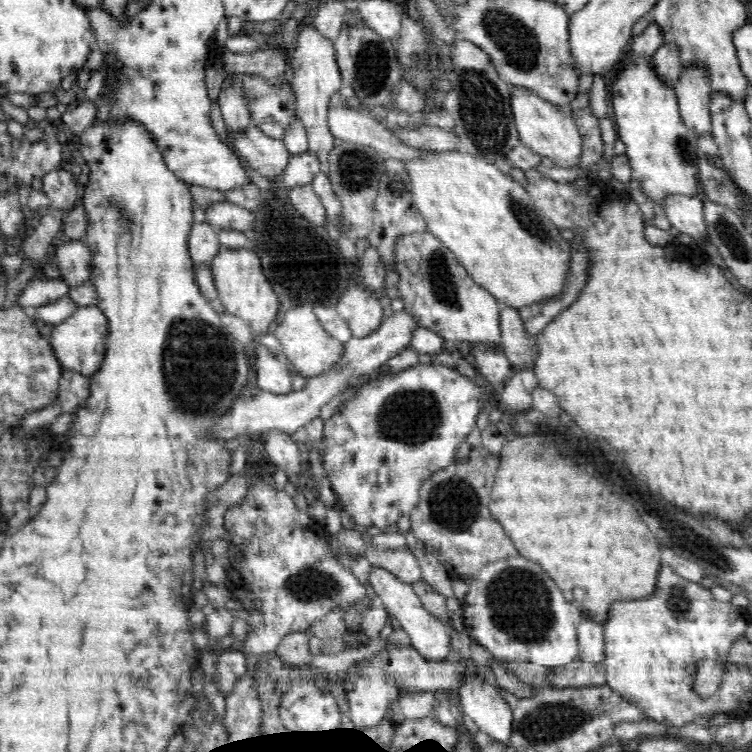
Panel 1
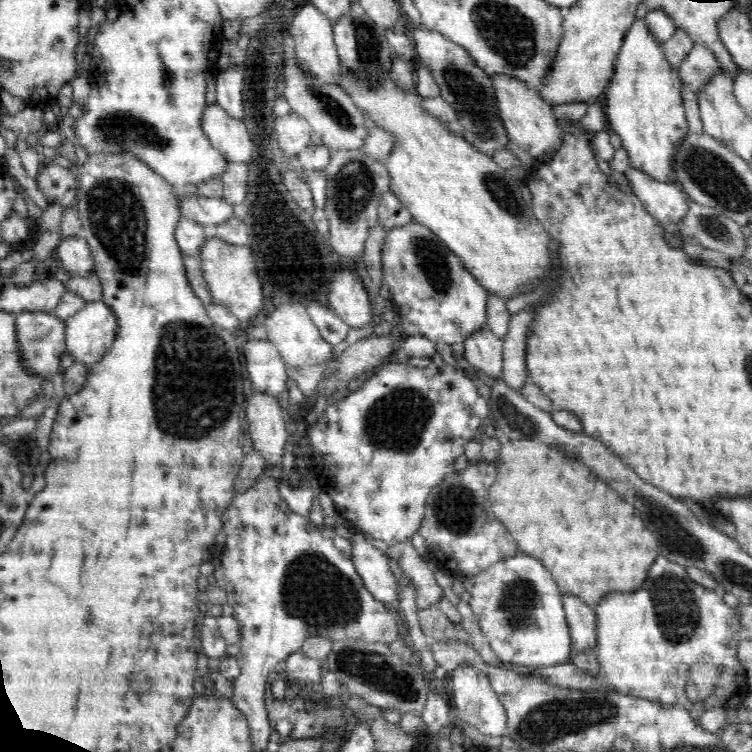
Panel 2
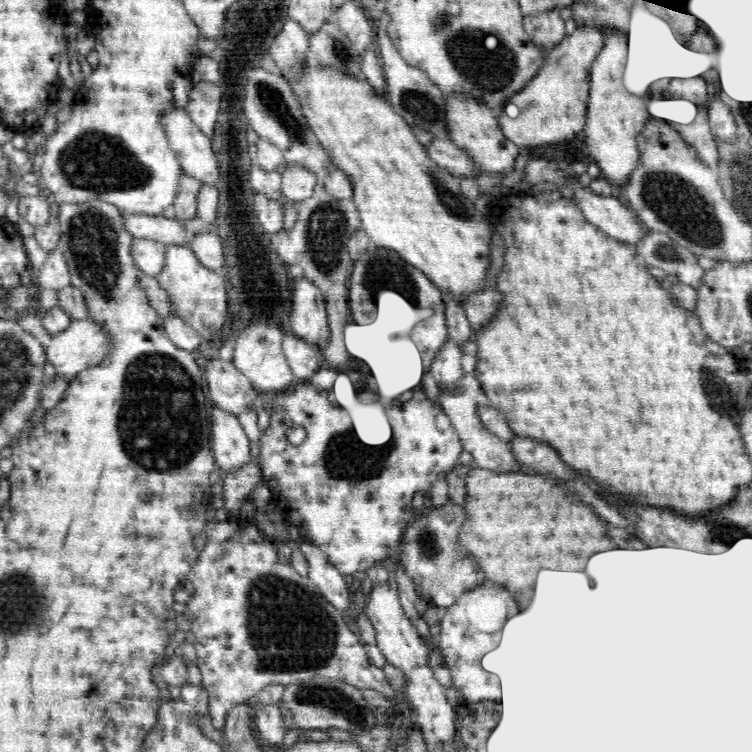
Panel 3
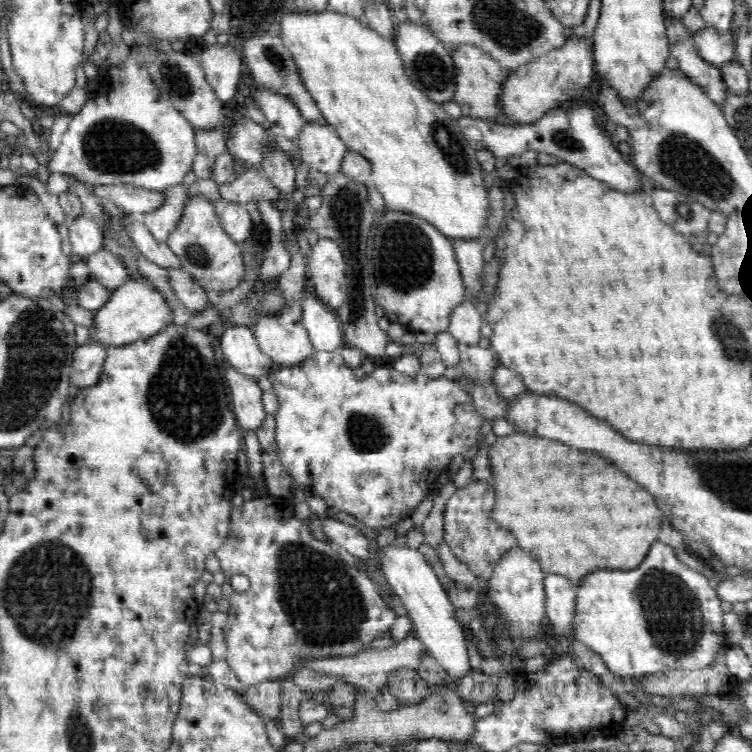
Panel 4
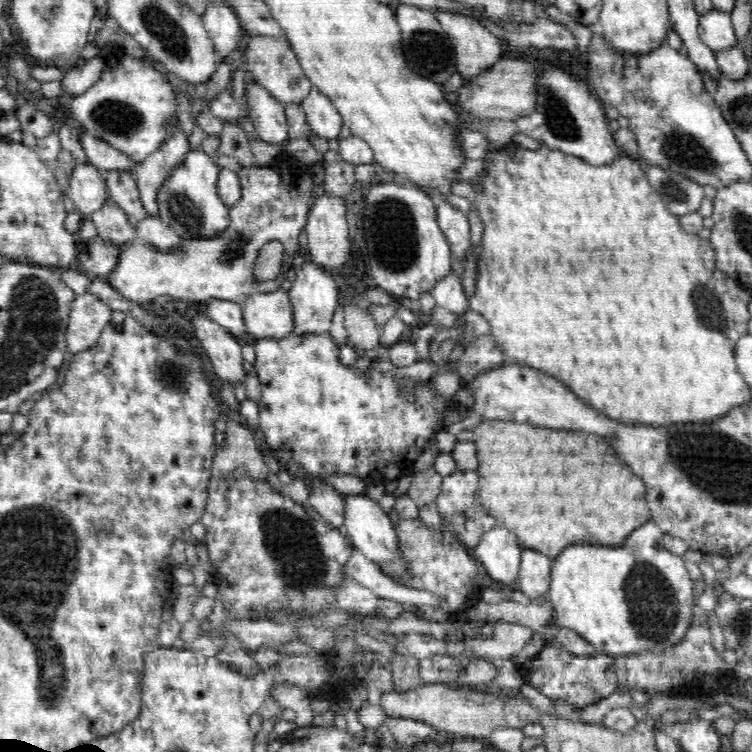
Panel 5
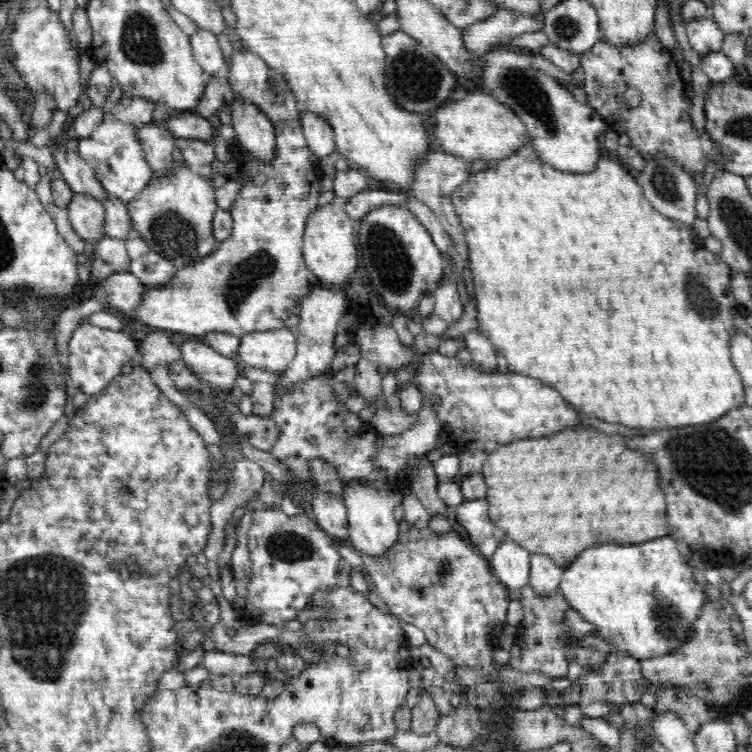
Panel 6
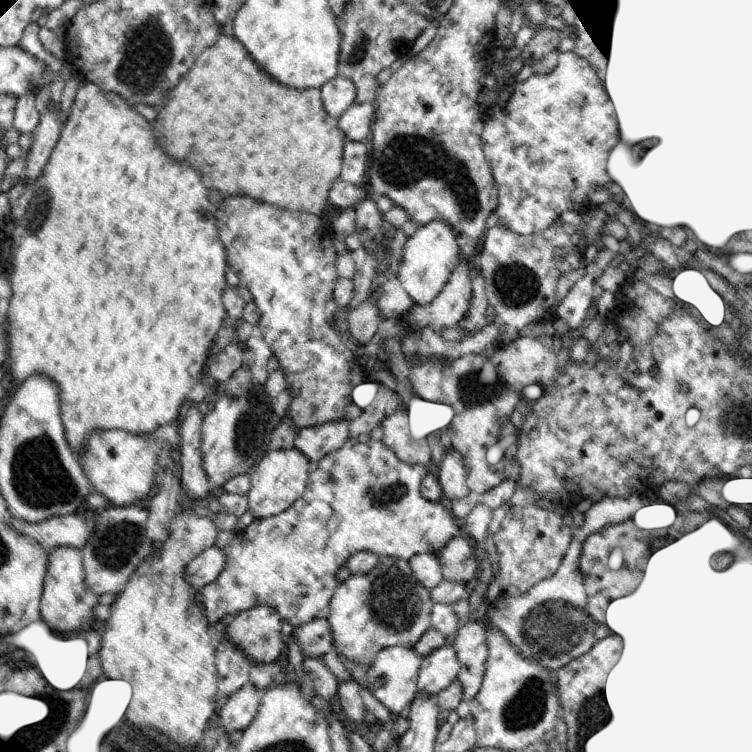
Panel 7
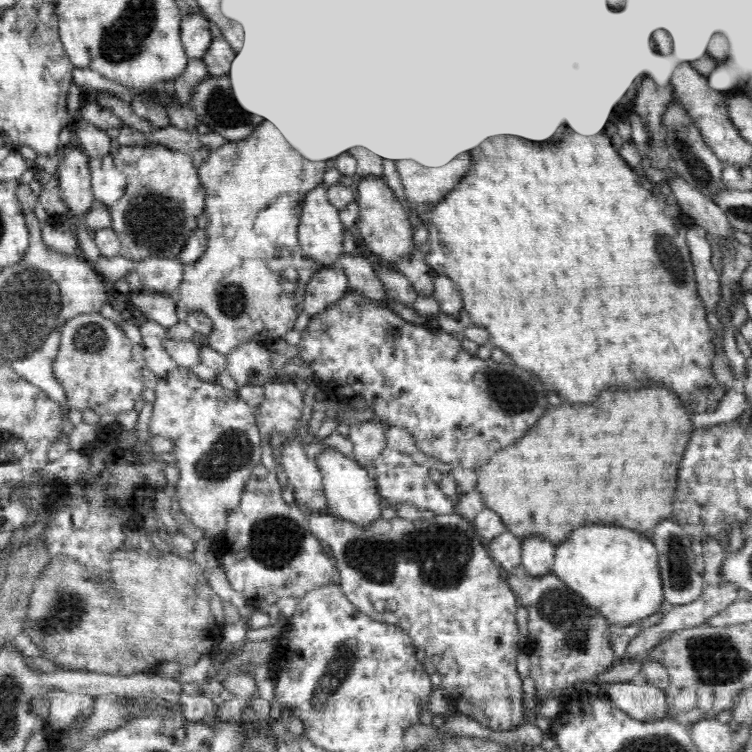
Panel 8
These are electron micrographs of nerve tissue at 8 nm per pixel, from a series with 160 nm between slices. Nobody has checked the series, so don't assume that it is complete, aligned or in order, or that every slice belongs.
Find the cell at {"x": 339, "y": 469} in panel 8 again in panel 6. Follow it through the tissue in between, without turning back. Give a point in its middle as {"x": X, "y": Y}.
{"x": 373, "y": 530}

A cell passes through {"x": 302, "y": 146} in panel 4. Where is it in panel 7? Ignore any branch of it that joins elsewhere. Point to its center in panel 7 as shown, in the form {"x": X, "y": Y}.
{"x": 203, "y": 569}

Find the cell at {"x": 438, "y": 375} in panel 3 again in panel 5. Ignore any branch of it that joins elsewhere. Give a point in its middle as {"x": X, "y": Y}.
{"x": 449, "y": 293}

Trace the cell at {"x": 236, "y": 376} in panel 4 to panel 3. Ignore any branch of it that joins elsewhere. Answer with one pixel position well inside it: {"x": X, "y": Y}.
{"x": 230, "y": 447}

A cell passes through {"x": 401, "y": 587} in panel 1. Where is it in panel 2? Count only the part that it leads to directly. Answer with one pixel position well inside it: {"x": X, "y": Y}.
{"x": 373, "y": 566}

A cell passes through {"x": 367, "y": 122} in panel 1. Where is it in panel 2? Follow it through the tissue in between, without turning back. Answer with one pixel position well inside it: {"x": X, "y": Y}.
{"x": 337, "y": 123}

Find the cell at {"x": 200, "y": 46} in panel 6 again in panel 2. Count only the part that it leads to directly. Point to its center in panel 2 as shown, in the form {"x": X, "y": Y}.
{"x": 229, "y": 82}

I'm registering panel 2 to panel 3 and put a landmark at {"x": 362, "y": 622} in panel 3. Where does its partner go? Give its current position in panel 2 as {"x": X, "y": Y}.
{"x": 394, "y": 592}

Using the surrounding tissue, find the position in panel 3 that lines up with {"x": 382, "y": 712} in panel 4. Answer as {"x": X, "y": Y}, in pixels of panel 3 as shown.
{"x": 347, "y": 742}

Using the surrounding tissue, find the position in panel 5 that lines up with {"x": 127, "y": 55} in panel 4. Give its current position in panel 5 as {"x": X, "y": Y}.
{"x": 134, "y": 19}

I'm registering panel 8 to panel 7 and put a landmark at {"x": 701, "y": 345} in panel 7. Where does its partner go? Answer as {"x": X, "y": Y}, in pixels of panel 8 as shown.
{"x": 104, "y": 622}

